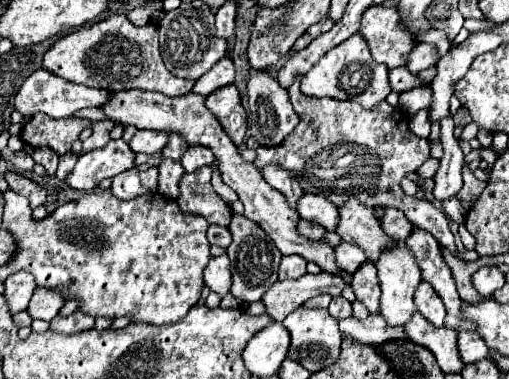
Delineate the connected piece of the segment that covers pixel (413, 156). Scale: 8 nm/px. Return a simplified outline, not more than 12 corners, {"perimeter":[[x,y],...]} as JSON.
{"perimeter":[[288,89],[298,127],[254,165],[310,179],[334,205],[400,209],[454,257],[446,215],[408,197],[428,139],[386,101]]}

